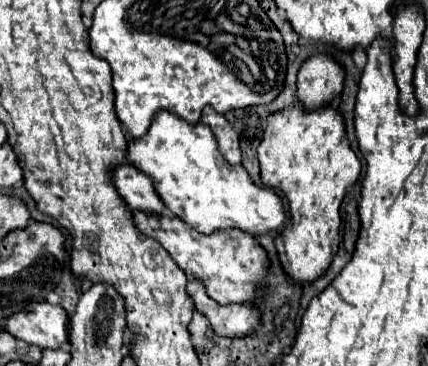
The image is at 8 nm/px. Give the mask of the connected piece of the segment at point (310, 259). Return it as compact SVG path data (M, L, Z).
M293 103L283 111L271 113L267 117L267 129L263 133L263 141L257 149L257 155L259 155L263 183L281 189L283 195L289 199L291 223L275 239L283 269L295 281L313 281L327 271L333 255L337 253L339 229L341 229L339 207L347 195L347 189L353 187L361 175L361 161L351 149L343 115L333 105L323 107L323 111L303 111L299 103Z

